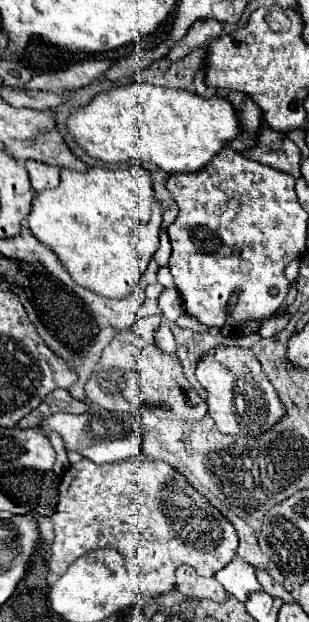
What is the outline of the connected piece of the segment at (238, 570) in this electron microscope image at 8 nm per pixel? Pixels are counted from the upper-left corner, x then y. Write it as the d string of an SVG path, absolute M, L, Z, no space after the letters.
M234 558L228 566L224 566L220 572L214 574L214 578L226 588L230 596L234 596L240 602L246 602L250 592L262 590L254 576L254 566L244 562L242 558Z

